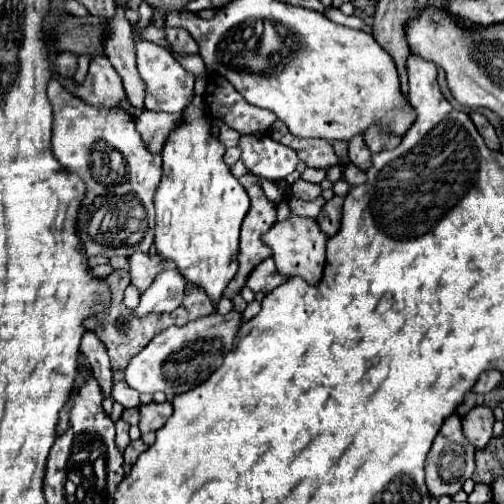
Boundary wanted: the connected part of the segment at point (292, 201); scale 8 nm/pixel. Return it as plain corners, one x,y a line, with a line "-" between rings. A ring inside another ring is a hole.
278,180
276,184
278,184
278,188
282,188
282,190
284,190
284,196
286,196
286,202
288,202
288,206
290,206
292,214
310,216
310,218
316,218
316,216
318,216
320,208
324,206
324,198
322,198
322,196
320,196
320,198
316,198
316,200
306,202
306,200
300,200
300,198
292,196
292,192
290,192
290,184
288,184
286,180

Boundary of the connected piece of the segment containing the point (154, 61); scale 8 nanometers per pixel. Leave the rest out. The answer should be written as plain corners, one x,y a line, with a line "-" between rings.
138,40
136,42
136,62
138,62
138,72
140,78
146,84
146,98
144,106
148,110
164,110
164,112
182,112
194,96
194,76
186,72
178,60
170,54
170,50
156,46
154,42
148,40

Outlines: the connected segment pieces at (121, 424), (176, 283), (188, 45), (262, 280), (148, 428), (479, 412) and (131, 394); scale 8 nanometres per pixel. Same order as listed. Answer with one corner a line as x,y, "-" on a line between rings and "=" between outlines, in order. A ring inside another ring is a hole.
118,420
118,422
116,422
116,446
118,446
120,452
130,444
128,428
130,428
130,424
126,424
124,420
=
168,268
162,270
152,286
140,294
138,306
132,310
136,318
146,316
146,314
162,314
162,312
172,312
180,306
182,296
184,296
184,278
178,274
178,270
=
164,26
164,34
166,34
166,40
168,40
170,48
176,54
198,54
198,46
196,46
194,38
184,28
=
266,258
264,262
260,262
252,274
248,276
246,280
246,286
252,290
252,292
264,292
268,294
270,290
274,290
276,286
282,284
282,276
276,272
276,266
272,262
272,258
=
164,402
164,404
142,404
140,408
140,432
142,432
142,440
146,444
154,444
156,440
156,430
162,428
166,424
166,420
172,416
172,404
=
476,406
462,418
462,432
474,448
484,448
492,438
492,424
492,410
=
114,382
114,386
112,386
112,400
120,402
124,408
138,408
140,406
138,392
132,390
130,386
126,386
126,382

